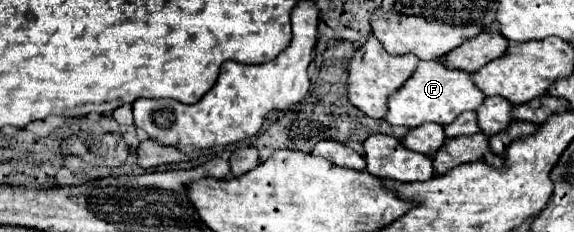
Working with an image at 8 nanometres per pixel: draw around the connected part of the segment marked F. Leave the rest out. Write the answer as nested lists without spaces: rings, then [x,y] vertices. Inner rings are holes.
[[[419,61],[415,73],[387,99],[387,119],[391,125],[419,127],[427,121],[449,125],[463,111],[475,111],[483,103],[485,95],[475,87],[471,75],[457,69],[447,69],[441,61]]]

